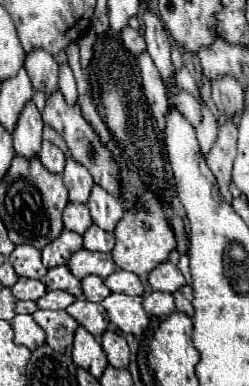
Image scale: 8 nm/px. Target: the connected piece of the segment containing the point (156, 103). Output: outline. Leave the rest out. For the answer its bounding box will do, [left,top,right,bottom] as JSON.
[138,52,170,128]

